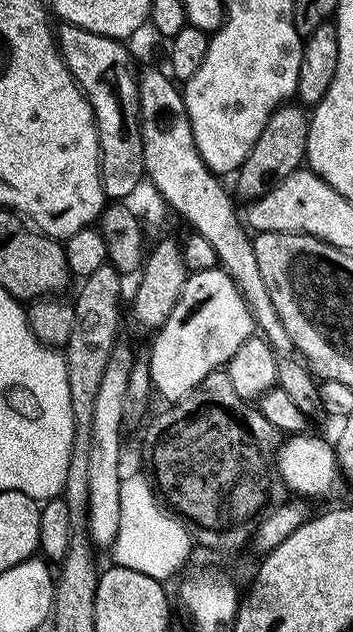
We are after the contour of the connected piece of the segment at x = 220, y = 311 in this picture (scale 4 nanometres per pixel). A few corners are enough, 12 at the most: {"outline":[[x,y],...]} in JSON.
{"outline":[[226,270],[188,273],[149,344],[150,378],[180,402],[256,330]]}

